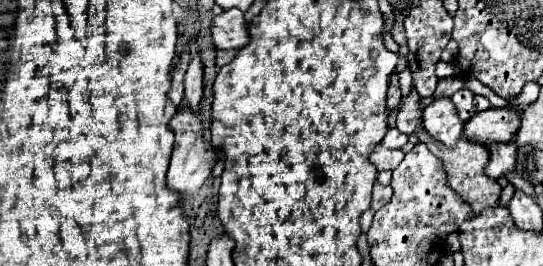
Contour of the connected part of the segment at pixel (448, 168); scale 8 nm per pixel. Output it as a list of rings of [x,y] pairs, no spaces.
[[[461,137],[457,147],[453,147],[453,149],[443,147],[439,141],[435,141],[435,147],[429,147],[429,149],[431,149],[433,155],[437,155],[443,161],[443,167],[445,167],[445,173],[447,173],[447,183],[451,185],[451,189],[455,193],[459,193],[463,197],[463,201],[467,201],[471,205],[473,217],[477,217],[487,207],[499,205],[501,185],[495,179],[485,175],[485,165],[489,163],[489,149],[485,145],[471,143],[465,137]]]

